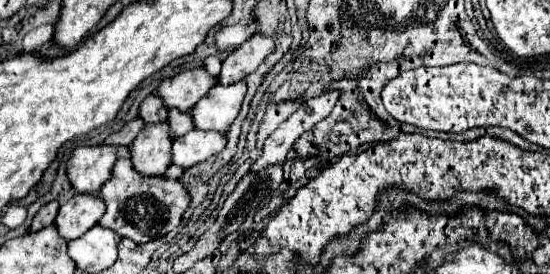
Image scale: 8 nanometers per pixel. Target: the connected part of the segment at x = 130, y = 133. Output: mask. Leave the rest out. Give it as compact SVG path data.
M137 117L137 119L133 119L133 121L129 121L123 129L119 129L117 133L113 133L113 135L109 135L107 139L105 139L105 143L111 143L111 145L131 145L133 143L133 139L139 135L139 131L145 127L145 121L141 119L141 117Z

